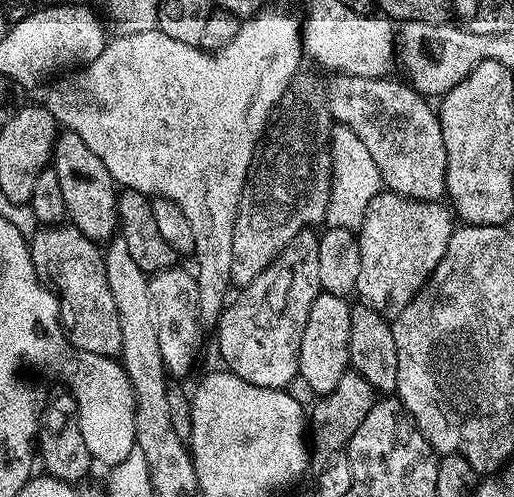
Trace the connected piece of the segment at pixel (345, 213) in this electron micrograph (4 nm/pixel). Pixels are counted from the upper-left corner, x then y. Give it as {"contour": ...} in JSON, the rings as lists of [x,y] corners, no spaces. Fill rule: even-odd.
{"contour":[[[335,125],[330,138],[330,156],[334,160],[334,183],[330,189],[325,225],[357,232],[364,224],[368,206],[383,189],[382,173],[380,168],[376,168],[376,160],[372,160],[368,148],[364,148],[360,136],[356,136],[356,132],[347,126]]]}

